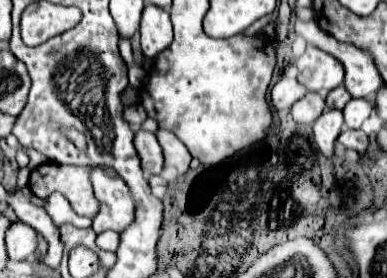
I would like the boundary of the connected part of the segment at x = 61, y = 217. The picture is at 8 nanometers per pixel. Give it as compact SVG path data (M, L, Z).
M63 195L47 197L43 209L53 219L55 227L61 227L63 223L79 223L79 227L89 227L91 225L91 219L75 215L75 211L71 211L71 207L69 207L67 199L63 199Z

